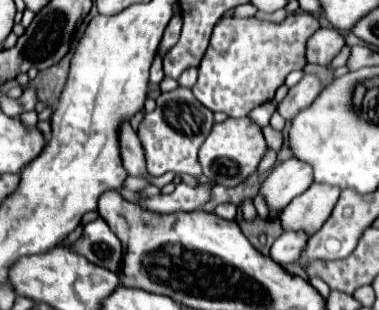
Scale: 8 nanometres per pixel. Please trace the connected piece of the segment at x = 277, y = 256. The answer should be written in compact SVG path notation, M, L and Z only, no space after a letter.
M282 233L274 245L270 247L270 259L276 261L278 265L294 263L296 255L300 255L300 247L304 247L308 239L304 235L292 235L292 233Z

